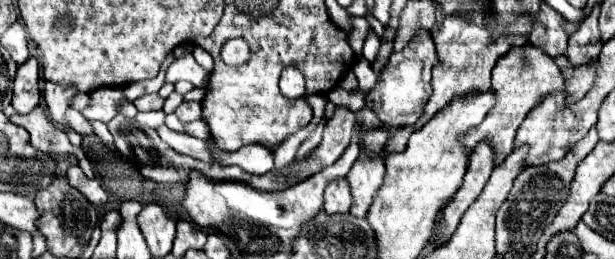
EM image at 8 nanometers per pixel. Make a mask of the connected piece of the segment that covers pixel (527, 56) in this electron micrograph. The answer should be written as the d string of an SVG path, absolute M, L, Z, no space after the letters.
M525 44L521 48L513 46L505 56L501 56L501 60L497 60L497 66L493 68L491 88L497 92L497 104L487 112L485 120L477 128L471 128L471 132L465 134L463 140L465 140L467 152L471 152L471 148L475 148L477 142L481 142L483 138L489 138L495 148L495 164L497 164L503 160L505 154L513 150L515 132L525 120L527 112L533 108L533 104L537 104L537 100L545 96L545 92L563 90L565 78L549 54L545 54L541 48L533 44Z

